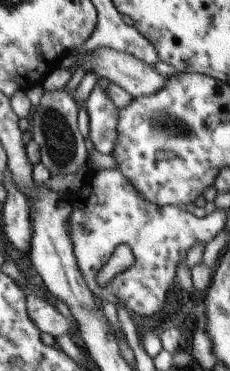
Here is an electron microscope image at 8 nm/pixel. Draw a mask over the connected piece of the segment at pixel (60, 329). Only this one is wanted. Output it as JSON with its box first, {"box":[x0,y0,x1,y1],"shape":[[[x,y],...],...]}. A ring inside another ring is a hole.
{"box":[28,294,81,339],"shape":[[[31,294],[28,296],[28,306],[33,322],[41,328],[41,333],[48,333],[56,339],[65,334],[71,336],[81,330],[77,318],[72,320],[65,316],[57,306],[47,302],[46,298]]]}

